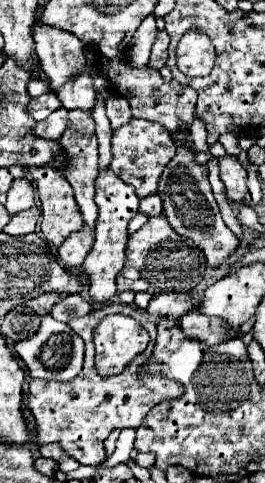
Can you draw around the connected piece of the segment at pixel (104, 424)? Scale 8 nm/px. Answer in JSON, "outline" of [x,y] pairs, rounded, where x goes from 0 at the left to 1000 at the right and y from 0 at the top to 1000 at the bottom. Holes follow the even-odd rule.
{"outline":[[[400,629],[400,634],[355,642],[332,654],[264,663],[257,675],[325,712],[317,762],[264,791],[113,787],[106,845],[113,845],[113,853],[136,870],[136,899],[128,899],[121,911],[143,923],[219,915],[264,948],[294,952],[302,961],[370,965],[400,948],[400,944],[385,944],[385,919],[430,886],[453,886],[453,890],[460,886],[521,886],[528,870],[543,870],[543,861],[589,836],[604,836],[619,828],[679,824],[694,816],[694,799],[679,799],[672,791],[634,787],[626,778],[604,778],[604,774],[528,774],[521,778],[528,758],[543,758],[574,741],[574,725],[581,725],[581,708],[589,708],[589,667],[551,642],[528,642],[528,638],[483,634],[483,629]],[[408,650],[506,650],[506,654],[528,654],[536,675],[566,687],[566,712],[558,712],[551,729],[528,733],[528,741],[513,741],[498,749],[498,758],[483,758],[460,774],[423,778],[423,783],[385,783],[385,778],[370,778],[370,770],[355,762],[355,712],[347,712],[347,687],[340,683],[355,683],[355,675]]]}

